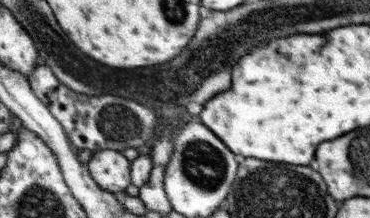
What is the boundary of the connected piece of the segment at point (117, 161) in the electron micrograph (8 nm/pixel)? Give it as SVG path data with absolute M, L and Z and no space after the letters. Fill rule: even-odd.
M108 149L94 152L87 165L94 180L104 190L120 196L133 184L132 163L122 152Z

